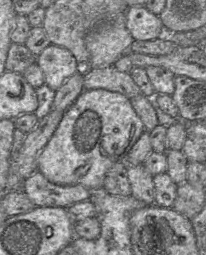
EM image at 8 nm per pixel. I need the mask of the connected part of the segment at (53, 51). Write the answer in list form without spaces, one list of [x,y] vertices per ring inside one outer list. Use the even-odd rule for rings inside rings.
[[[55,44],[48,45],[37,56],[36,63],[45,76],[45,84],[53,91],[58,90],[70,76],[84,67],[77,62],[68,49]]]

